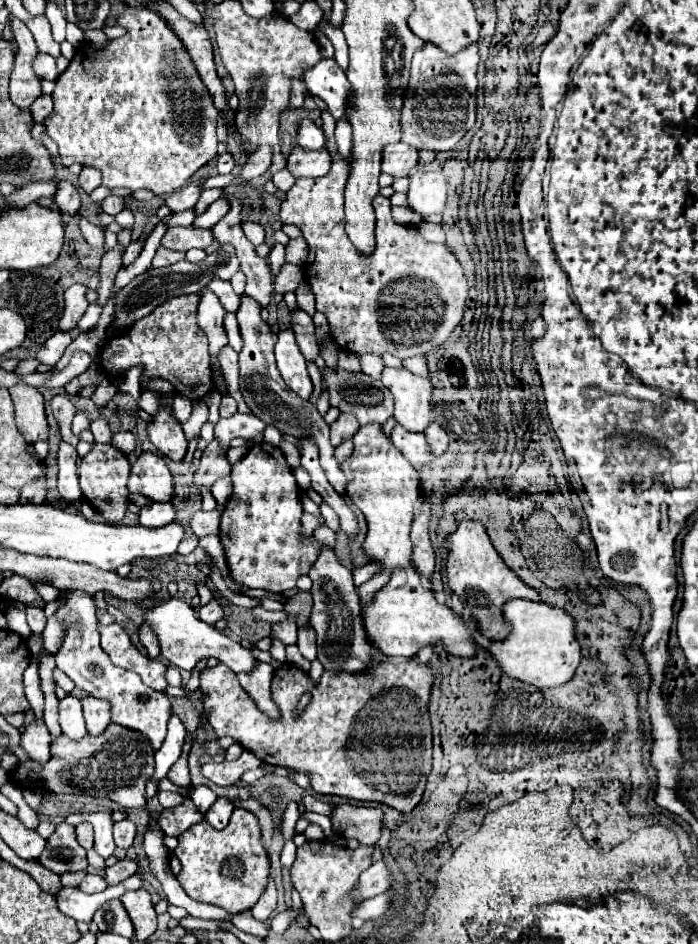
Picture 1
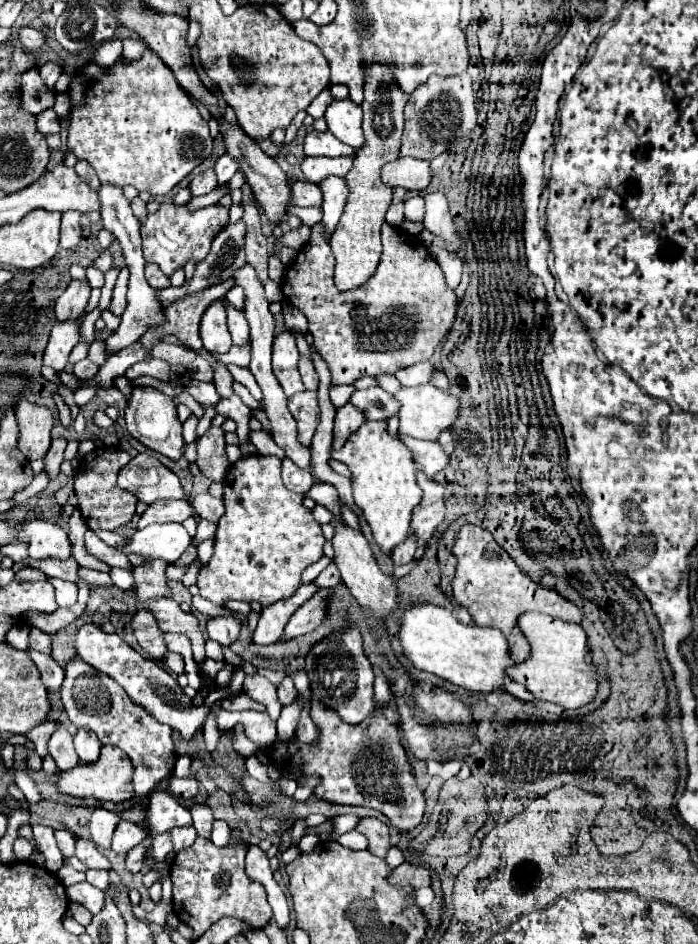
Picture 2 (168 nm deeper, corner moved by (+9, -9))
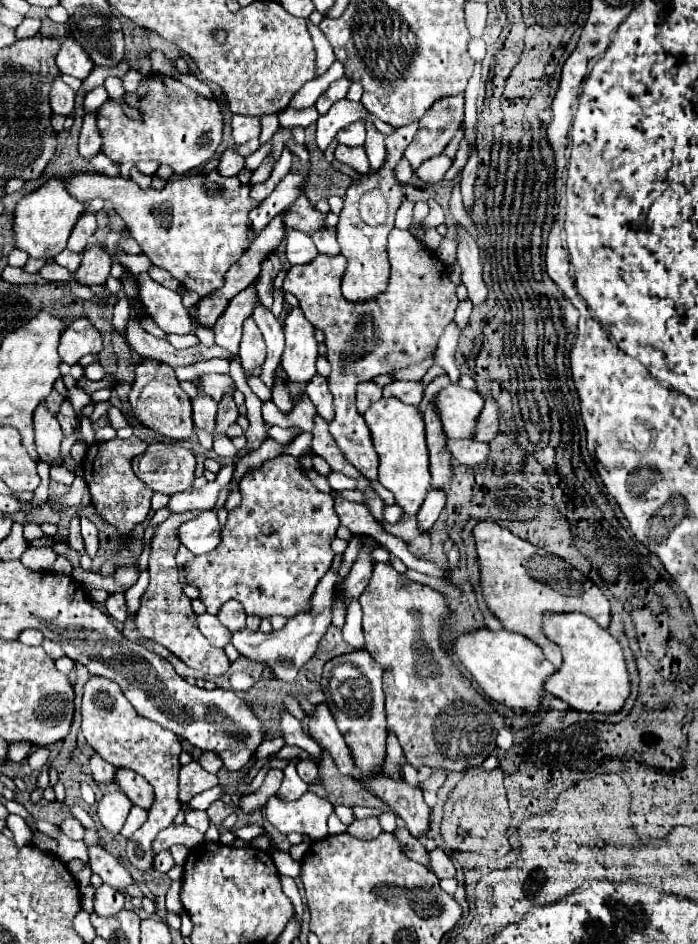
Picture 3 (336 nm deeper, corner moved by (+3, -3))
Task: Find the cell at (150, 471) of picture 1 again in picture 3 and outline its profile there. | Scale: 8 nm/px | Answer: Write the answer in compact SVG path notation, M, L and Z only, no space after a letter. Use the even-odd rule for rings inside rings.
M153 443L133 459L135 475L157 493L179 493L193 487L195 457L189 449Z

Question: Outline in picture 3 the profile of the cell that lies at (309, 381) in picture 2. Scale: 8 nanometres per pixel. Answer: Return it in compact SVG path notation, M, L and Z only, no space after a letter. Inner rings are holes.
M315 375L307 383L307 395L315 403L317 413L329 423L333 419L333 397L331 397L331 393L327 389L327 377Z

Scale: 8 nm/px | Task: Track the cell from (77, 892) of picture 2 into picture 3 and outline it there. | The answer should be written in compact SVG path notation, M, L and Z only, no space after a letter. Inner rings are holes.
M101 885L95 889L95 913L103 917L111 917L123 909L123 893L113 889L111 885Z

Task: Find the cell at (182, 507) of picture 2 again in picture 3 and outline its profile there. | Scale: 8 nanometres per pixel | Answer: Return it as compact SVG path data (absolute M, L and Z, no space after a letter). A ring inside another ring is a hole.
M227 465L217 473L217 479L213 483L207 483L203 489L187 489L181 493L173 493L169 497L167 509L171 513L185 513L185 511L205 511L205 509L213 509L213 505L217 503L217 495L219 489L223 485L227 485L231 481L233 475L233 467Z

